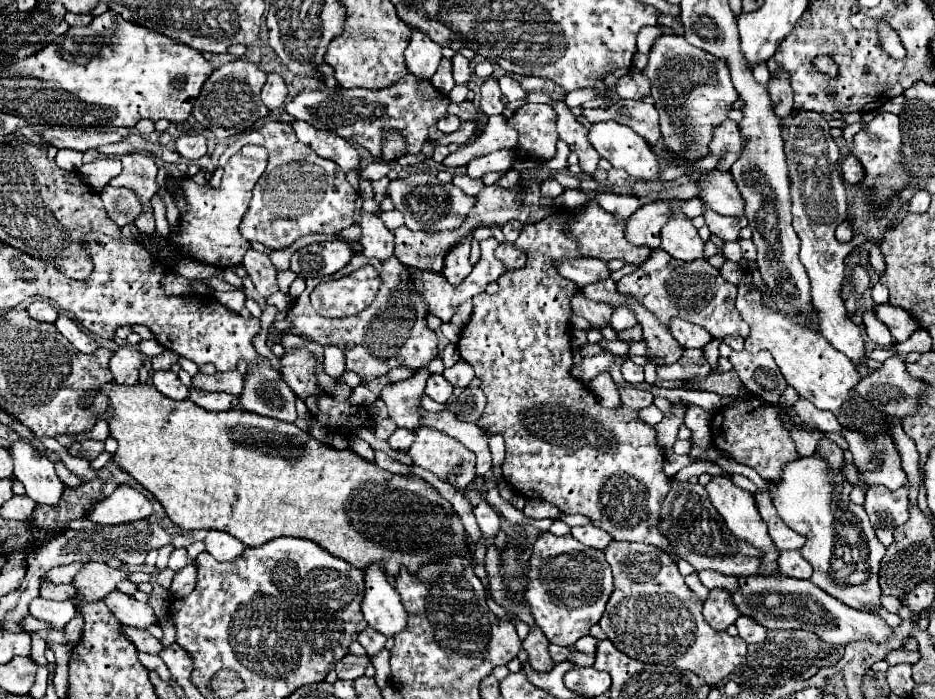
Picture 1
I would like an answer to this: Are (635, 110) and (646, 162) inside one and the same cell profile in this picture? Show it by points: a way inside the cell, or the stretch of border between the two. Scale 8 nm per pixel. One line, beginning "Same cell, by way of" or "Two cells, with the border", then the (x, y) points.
Two cells, with the border (593, 124), (603, 121), (615, 121), (615, 123), (626, 125), (630, 130), (635, 131), (635, 133), (638, 133), (645, 139), (652, 148)

